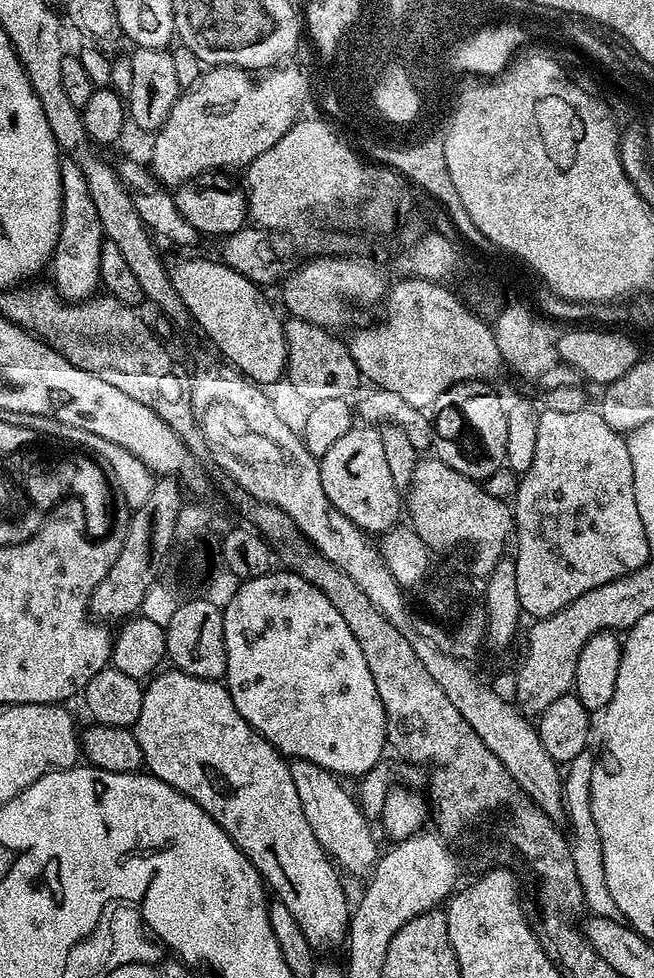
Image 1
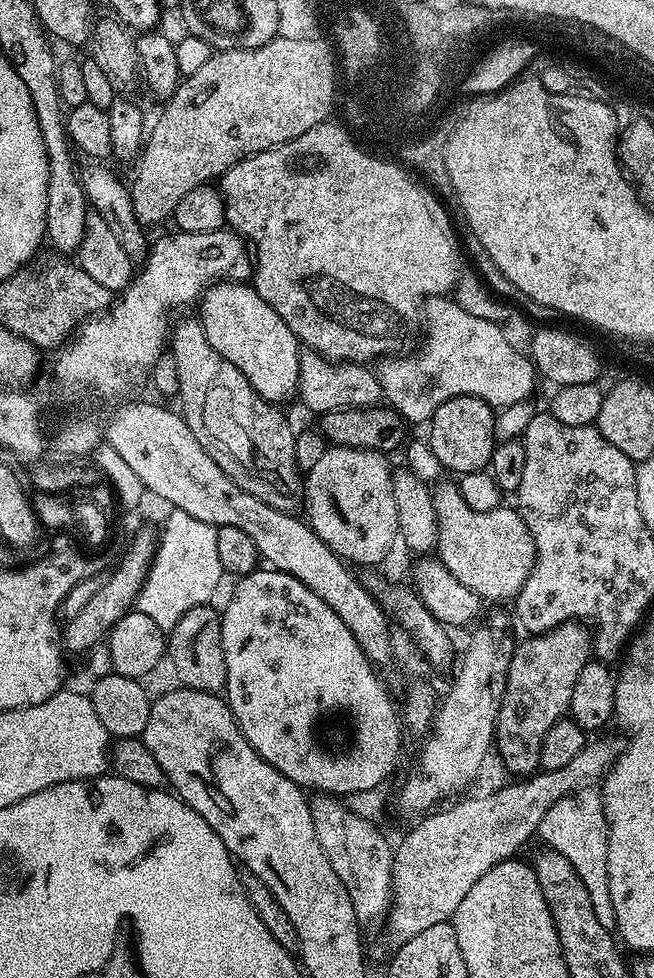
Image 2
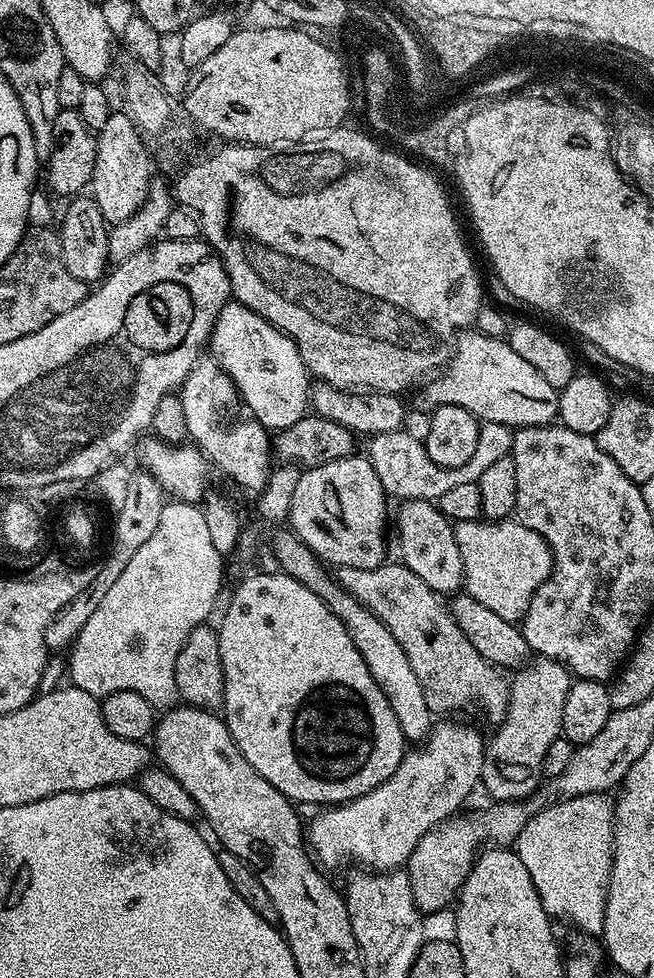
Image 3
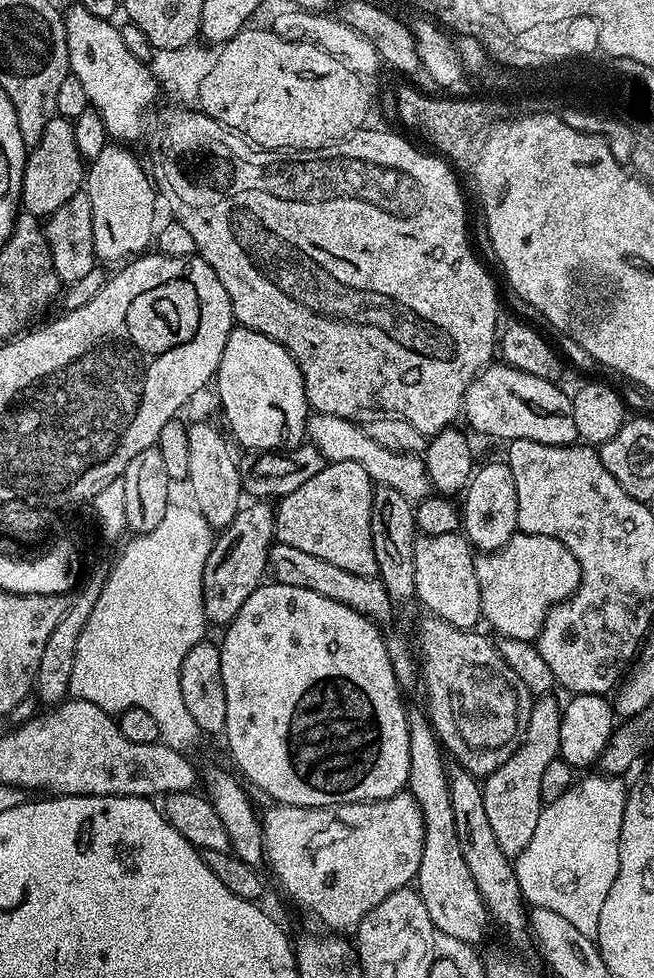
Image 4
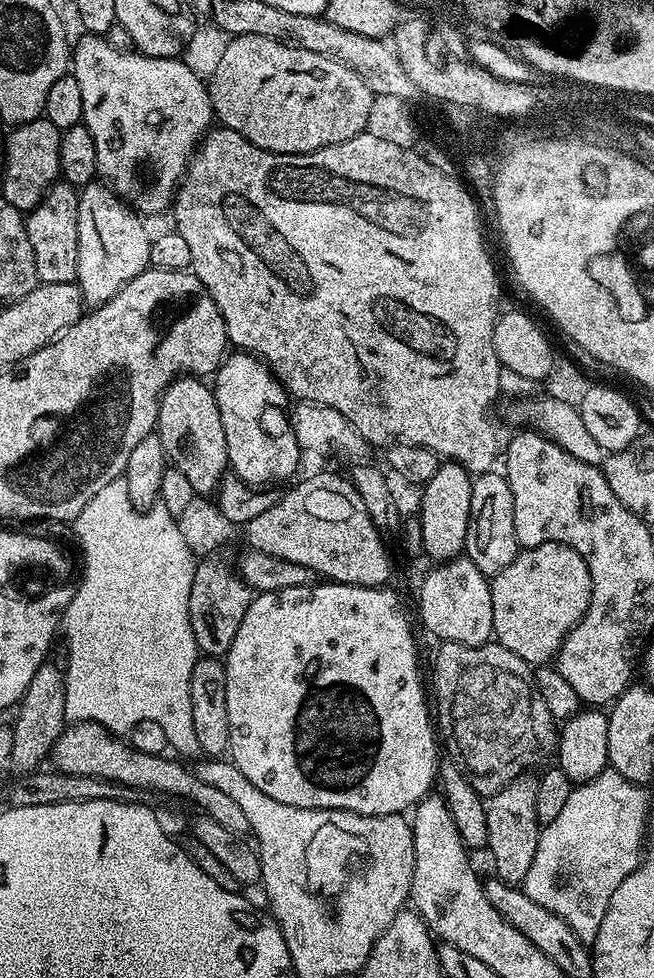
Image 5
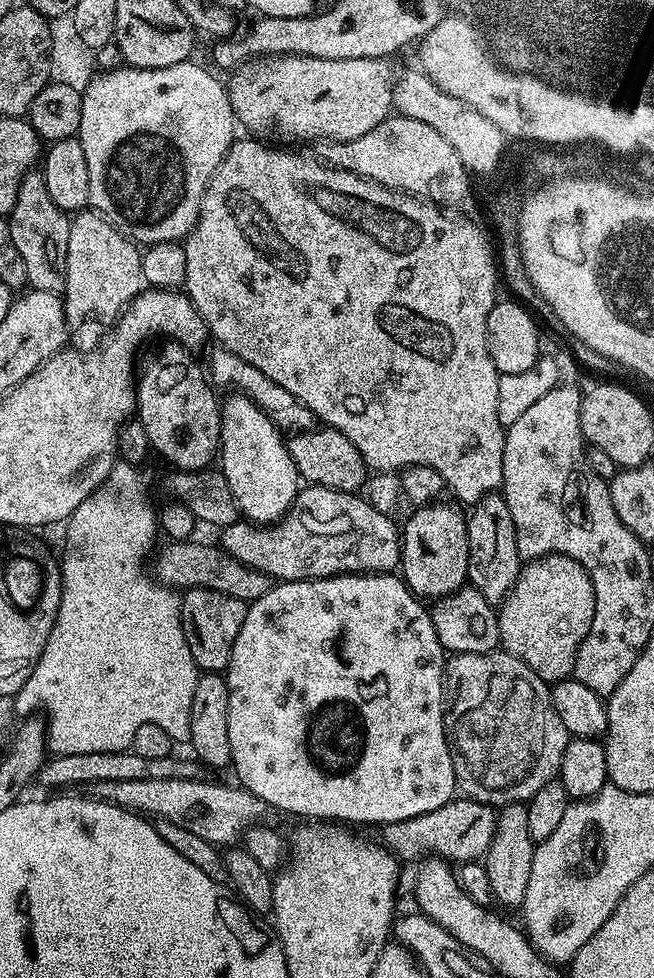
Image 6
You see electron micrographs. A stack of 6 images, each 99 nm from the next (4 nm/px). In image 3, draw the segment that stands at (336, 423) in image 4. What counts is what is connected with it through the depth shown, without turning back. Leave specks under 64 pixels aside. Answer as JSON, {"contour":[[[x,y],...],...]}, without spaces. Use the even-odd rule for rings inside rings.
{"contour":[[[483,421],[480,425],[480,437],[478,446],[463,466],[438,466],[434,458],[424,448],[424,441],[419,435],[411,436],[408,430],[377,434],[367,441],[368,460],[372,463],[372,472],[376,480],[392,496],[397,496],[397,501],[406,500],[430,500],[439,501],[443,494],[454,486],[467,483],[479,484],[483,472],[494,466],[501,458],[511,456],[514,446],[514,429],[502,422]]]}

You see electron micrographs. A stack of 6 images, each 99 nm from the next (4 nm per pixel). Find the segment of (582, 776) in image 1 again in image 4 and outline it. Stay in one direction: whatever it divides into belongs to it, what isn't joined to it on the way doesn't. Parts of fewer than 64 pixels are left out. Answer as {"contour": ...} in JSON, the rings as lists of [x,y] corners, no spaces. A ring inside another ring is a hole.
{"contour":[[[595,775],[588,776],[585,780],[577,779],[568,787],[566,794],[562,794],[562,798],[554,798],[554,802],[541,807],[538,826],[530,837],[529,845],[514,860],[520,894],[525,901],[532,908],[555,910],[562,914],[562,918],[567,918],[581,934],[590,937],[596,935],[606,894],[610,894],[610,886],[614,886],[614,878],[618,878],[622,814],[628,801],[628,788],[621,777]]]}

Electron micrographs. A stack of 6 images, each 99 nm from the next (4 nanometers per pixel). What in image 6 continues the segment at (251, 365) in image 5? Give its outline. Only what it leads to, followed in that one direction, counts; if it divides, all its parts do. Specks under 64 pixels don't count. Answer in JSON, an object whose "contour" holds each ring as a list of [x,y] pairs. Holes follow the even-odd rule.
{"contour":[[[232,394],[229,397],[228,401],[226,399],[223,401],[220,409],[218,464],[224,473],[224,483],[228,491],[234,494],[243,519],[265,526],[274,524],[287,516],[302,487],[300,475],[294,466],[294,458],[290,458],[285,433],[277,428],[276,423],[253,400],[239,394]]]}

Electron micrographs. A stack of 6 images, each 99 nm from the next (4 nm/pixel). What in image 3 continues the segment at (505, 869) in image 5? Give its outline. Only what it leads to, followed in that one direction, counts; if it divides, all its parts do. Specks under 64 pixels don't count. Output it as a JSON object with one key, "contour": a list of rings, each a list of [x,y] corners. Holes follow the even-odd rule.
{"contour":[[[543,658],[533,659],[511,677],[508,715],[486,744],[482,788],[493,796],[493,801],[527,800],[539,789],[536,787],[542,781],[542,758],[546,758],[546,750],[553,742],[561,739],[562,709],[573,683],[568,667],[557,660]]]}

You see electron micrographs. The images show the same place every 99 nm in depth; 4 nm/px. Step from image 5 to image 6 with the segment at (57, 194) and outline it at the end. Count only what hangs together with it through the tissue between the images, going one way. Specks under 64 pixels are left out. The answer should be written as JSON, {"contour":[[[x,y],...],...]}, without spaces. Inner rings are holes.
{"contour":[[[33,170],[24,175],[18,186],[14,210],[6,219],[14,250],[18,250],[22,263],[26,265],[27,287],[31,290],[63,293],[66,286],[66,242],[70,242],[72,221],[69,213],[54,206],[50,194],[46,194],[43,171]]]}

